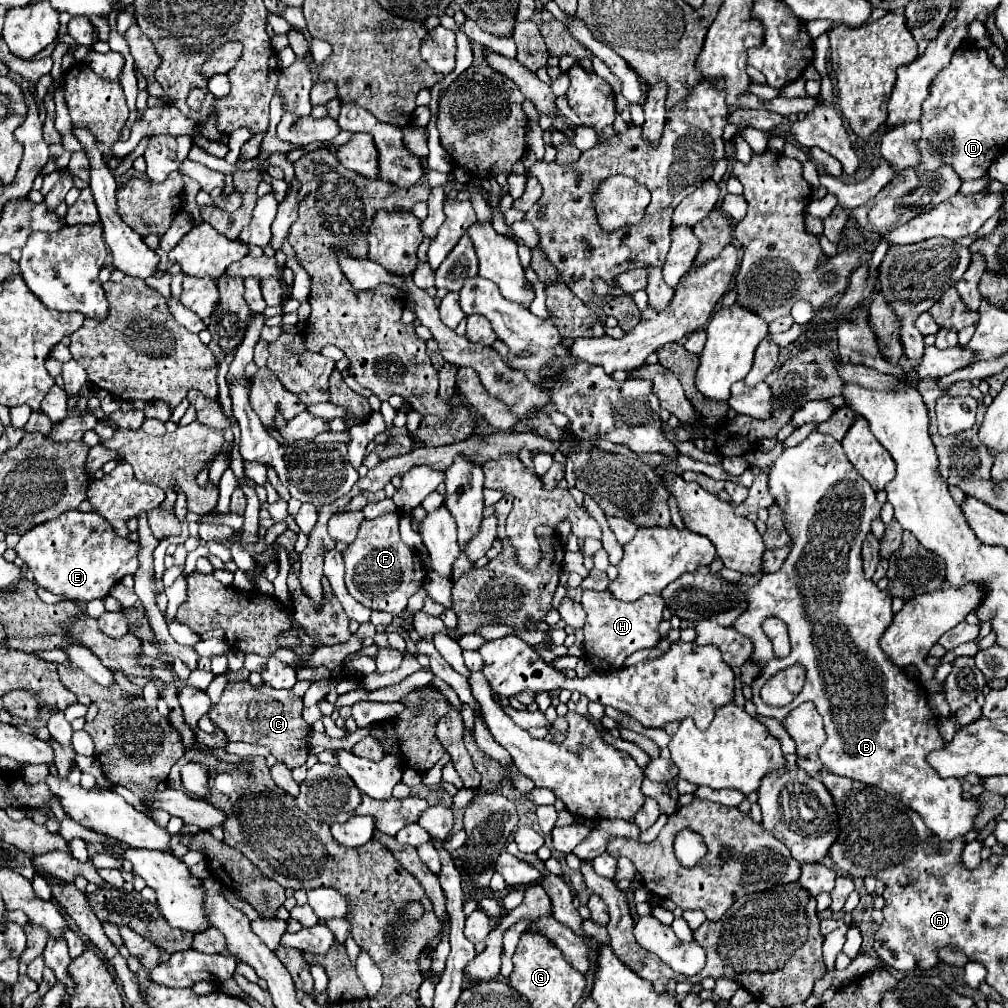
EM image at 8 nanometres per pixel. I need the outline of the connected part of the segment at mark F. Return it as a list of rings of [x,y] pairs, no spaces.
[[[399,512],[381,514],[373,520],[363,520],[355,544],[343,552],[345,560],[345,586],[349,594],[371,610],[383,610],[397,616],[407,608],[409,596],[423,584],[425,570],[421,558],[403,544],[399,536]]]

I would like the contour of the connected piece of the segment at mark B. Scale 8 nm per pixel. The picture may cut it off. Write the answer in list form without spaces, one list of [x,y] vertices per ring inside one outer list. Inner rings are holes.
[[[815,430],[801,444],[785,448],[783,454],[773,462],[773,466],[769,468],[769,492],[783,510],[785,530],[793,540],[793,550],[783,562],[781,570],[773,574],[763,574],[753,586],[747,586],[743,582],[727,582],[729,586],[735,586],[737,590],[743,590],[747,594],[747,610],[743,610],[743,614],[733,622],[733,628],[751,638],[755,646],[751,660],[761,666],[759,678],[755,678],[755,682],[751,684],[753,704],[757,706],[757,712],[783,720],[801,702],[815,702],[819,714],[823,714],[825,720],[827,740],[819,748],[819,760],[827,770],[837,776],[847,776],[851,780],[877,786],[897,796],[903,804],[919,812],[927,828],[931,828],[931,832],[941,840],[955,840],[957,836],[967,834],[973,828],[979,800],[977,797],[963,800],[961,782],[955,778],[939,778],[939,774],[927,764],[925,756],[931,750],[941,748],[945,742],[937,728],[937,716],[927,704],[923,686],[911,682],[905,670],[893,666],[879,648],[879,638],[893,620],[893,596],[889,592],[881,592],[871,580],[865,580],[861,568],[861,544],[871,532],[871,522],[881,516],[881,504],[875,498],[875,490],[855,470],[855,466],[851,466],[847,454],[843,452],[843,446],[835,438]],[[767,616],[781,618],[789,628],[791,654],[787,658],[775,658],[771,642],[763,634],[761,622]],[[795,662],[807,668],[807,682],[791,704],[773,710],[761,700],[761,686],[775,672],[793,666]]]

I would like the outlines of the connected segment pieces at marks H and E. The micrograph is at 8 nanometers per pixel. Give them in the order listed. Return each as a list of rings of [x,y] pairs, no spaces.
[[[583,590],[581,604],[587,612],[587,622],[583,628],[583,650],[587,660],[595,666],[595,670],[617,670],[629,654],[641,648],[653,648],[661,640],[661,634],[657,632],[661,612],[665,608],[661,596],[647,594],[635,602],[619,602],[609,590]]]
[[[69,510],[67,514],[61,514],[59,518],[51,520],[51,522],[43,522],[35,528],[31,528],[27,534],[21,536],[19,544],[15,546],[17,556],[29,566],[29,570],[33,572],[35,582],[57,594],[57,596],[65,596],[69,600],[79,600],[79,602],[91,602],[95,598],[105,598],[109,594],[109,590],[127,574],[135,574],[137,572],[137,542],[131,542],[129,538],[121,538],[119,534],[115,534],[113,526],[101,518],[101,514],[95,512],[81,512],[81,510]]]

